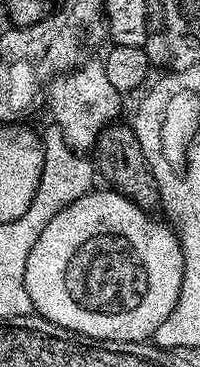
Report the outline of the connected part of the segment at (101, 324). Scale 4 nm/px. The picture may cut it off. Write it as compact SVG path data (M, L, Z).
M96 188L91 193L73 200L73 204L69 204L61 212L57 212L57 216L53 216L53 220L45 224L45 232L37 236L37 244L29 252L29 260L25 260L25 288L29 292L32 311L38 317L49 320L54 326L60 326L74 334L94 339L96 342L147 342L154 339L157 328L165 324L165 316L173 312L177 304L177 296L181 296L183 249L179 243L179 235L174 229L166 221L158 222L157 219L151 217L155 216L110 188Z

